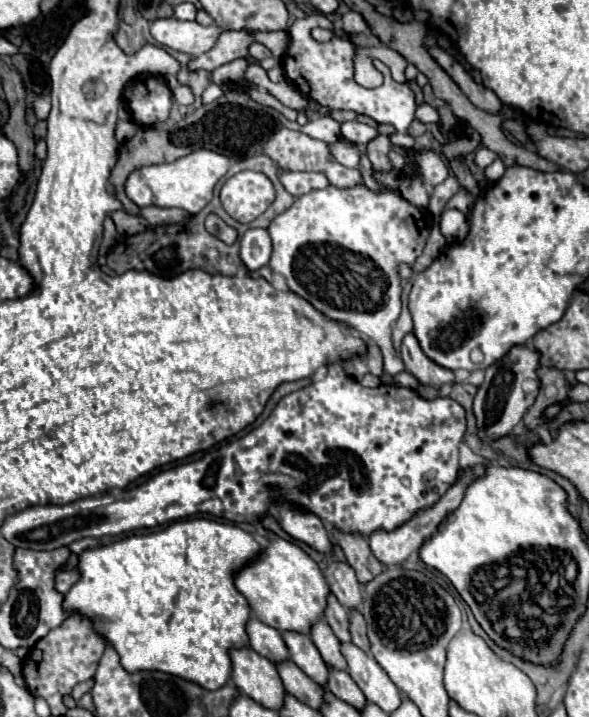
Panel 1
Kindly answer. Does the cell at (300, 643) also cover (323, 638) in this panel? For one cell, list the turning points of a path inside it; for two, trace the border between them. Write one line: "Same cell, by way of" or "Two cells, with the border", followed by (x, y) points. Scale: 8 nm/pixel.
Two cells, with the border (310, 635), (315, 647), (320, 652), (320, 656), (322, 656), (329, 668)

